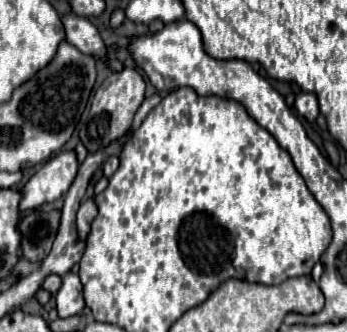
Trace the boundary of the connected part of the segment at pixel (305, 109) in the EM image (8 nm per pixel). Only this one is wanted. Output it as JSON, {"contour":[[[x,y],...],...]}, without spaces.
{"contour":[[[301,93],[301,95],[297,95],[295,109],[297,109],[299,115],[303,115],[309,123],[315,123],[315,119],[319,117],[319,103],[317,103],[315,93]]]}

